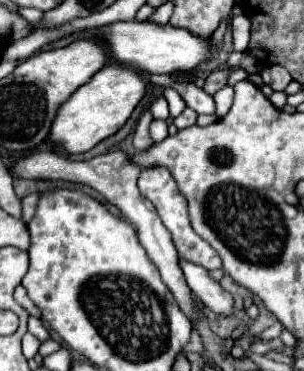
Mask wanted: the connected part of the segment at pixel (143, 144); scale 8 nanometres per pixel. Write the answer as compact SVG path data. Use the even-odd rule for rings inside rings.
M140 118L138 126L136 126L136 132L134 132L134 148L136 148L136 152L144 152L154 144L154 140L150 138L148 126L150 126L150 118Z

